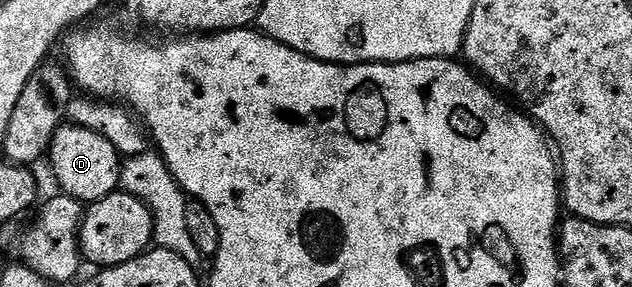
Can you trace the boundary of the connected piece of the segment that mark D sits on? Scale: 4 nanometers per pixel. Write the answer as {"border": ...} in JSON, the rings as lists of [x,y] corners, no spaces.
{"border":[[[64,123],[51,143],[50,160],[55,180],[59,183],[58,191],[80,200],[85,206],[95,204],[120,187],[121,155],[108,138],[85,126]]]}

